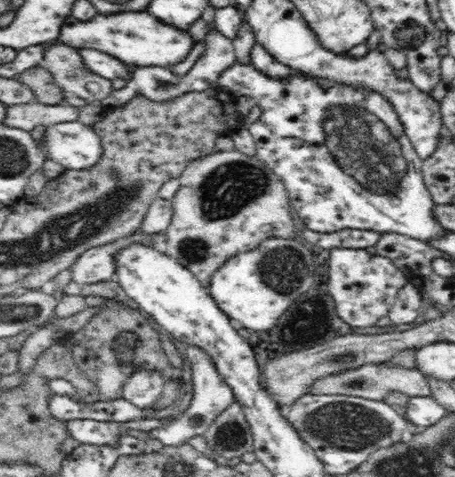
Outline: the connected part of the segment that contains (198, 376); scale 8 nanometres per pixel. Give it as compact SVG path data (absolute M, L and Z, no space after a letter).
M187 345L186 358L190 361L192 369L192 400L188 408L173 418L164 427L152 429L149 434L153 438L158 438L163 446L180 446L194 436L203 435L207 428L216 420L216 417L226 410L235 401L233 390L225 383L224 378L218 374L217 367L214 365L214 359L206 355L206 351L198 349L197 346Z

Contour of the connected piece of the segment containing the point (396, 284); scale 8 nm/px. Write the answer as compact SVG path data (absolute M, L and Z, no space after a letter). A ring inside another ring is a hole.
M335 248L330 249L328 260L328 292L336 302L336 312L346 324L351 327L366 328L374 326L383 316L389 316L390 309L402 290L409 282L408 277L402 270L396 268L390 258L380 255L369 254L365 249Z

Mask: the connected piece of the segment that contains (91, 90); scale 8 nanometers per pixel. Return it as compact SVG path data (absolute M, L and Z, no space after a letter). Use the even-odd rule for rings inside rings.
M60 41L46 43L42 66L54 76L60 89L86 102L101 102L113 92L110 80L92 74L86 68L76 47Z

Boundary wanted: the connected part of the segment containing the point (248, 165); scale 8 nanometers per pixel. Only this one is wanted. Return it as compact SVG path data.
M240 151L219 152L190 161L180 173L180 186L171 198L173 216L166 233L166 254L177 259L208 287L213 274L235 254L258 248L259 244L272 237L295 238L298 218L291 209L289 195L284 183L265 163L256 157L248 157Z

